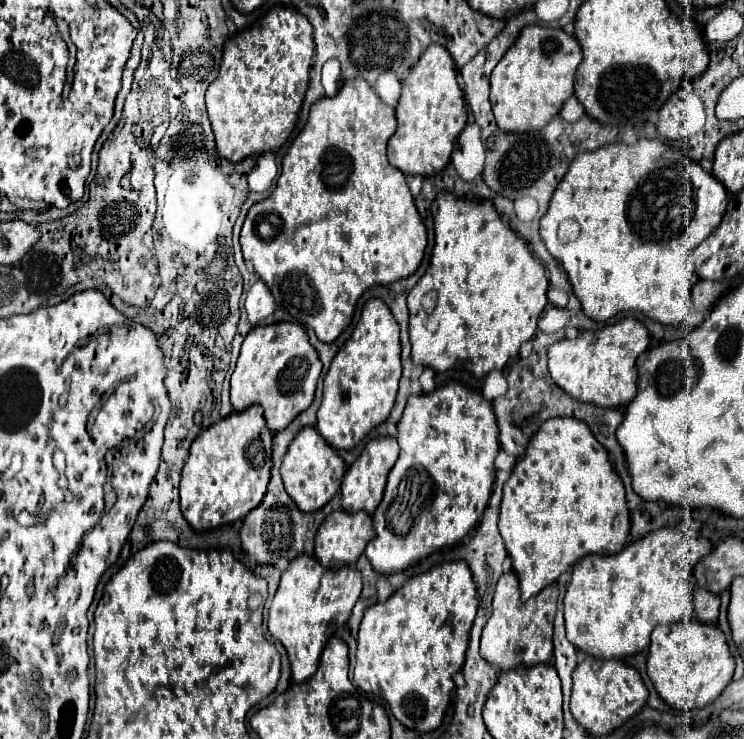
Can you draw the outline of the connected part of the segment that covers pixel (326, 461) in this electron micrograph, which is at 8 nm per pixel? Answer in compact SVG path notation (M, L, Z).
M310 426L300 430L298 436L292 440L292 444L284 456L284 464L280 468L288 496L304 512L316 512L324 504L328 504L334 498L334 494L338 492L344 472L346 472L344 460L336 454L336 450L332 446L328 446L324 442L320 432Z

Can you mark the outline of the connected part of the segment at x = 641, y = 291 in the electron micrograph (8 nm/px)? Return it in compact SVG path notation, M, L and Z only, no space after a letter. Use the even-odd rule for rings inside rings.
M638 138L634 144L624 144L624 142L612 142L606 144L598 150L592 152L580 152L574 160L572 166L568 168L568 172L564 174L562 182L556 186L550 206L546 210L546 214L540 218L540 238L544 240L548 252L560 262L560 266L564 268L568 282L572 284L574 296L580 300L582 310L588 318L596 320L596 322L606 322L610 318L614 318L618 312L626 312L626 310L634 310L634 312L642 312L648 318L664 324L664 326L678 326L682 324L694 304L692 304L692 296L690 296L690 288L692 288L692 278L694 278L694 264L692 264L692 252L694 248L718 226L718 222L724 216L728 204L728 192L724 188L724 184L714 176L702 170L702 166L698 162L694 162L690 156L686 154L678 154L674 152L670 146L666 146L664 142L660 142L658 138Z

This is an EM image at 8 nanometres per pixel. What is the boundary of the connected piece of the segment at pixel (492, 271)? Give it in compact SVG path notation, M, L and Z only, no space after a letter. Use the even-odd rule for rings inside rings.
M448 192L440 194L432 204L436 244L426 274L408 294L410 310L410 342L412 362L446 372L460 363L474 378L484 378L490 370L502 370L508 360L516 358L520 346L538 330L538 318L548 298L548 278L544 266L532 256L524 240L504 226L492 202L466 202Z

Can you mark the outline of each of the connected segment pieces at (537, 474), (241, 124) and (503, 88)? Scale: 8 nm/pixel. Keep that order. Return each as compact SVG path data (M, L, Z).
M558 416L558 418L550 418L548 422L544 422L538 428L538 432L528 442L528 450L526 450L524 458L520 458L520 462L516 462L516 466L512 470L512 476L504 484L504 498L502 498L502 506L500 506L500 522L498 522L498 528L500 528L500 534L504 538L504 546L508 550L508 556L512 560L512 568L514 568L518 580L520 580L520 594L522 594L520 598L522 598L522 602L528 600L530 596L538 594L542 588L554 584L558 580L558 576L562 572L566 572L568 568L572 568L574 562L578 562L582 556L588 556L588 554L608 556L608 554L616 554L616 552L620 552L624 548L626 536L628 536L628 530L630 530L630 512L628 512L628 506L626 506L624 486L622 486L618 474L610 466L608 452L604 450L604 446L600 446L600 442L596 442L596 438L588 430L588 426L584 426L584 422L580 422L576 418L560 418Z
M288 6L272 8L262 20L234 34L224 46L224 58L220 64L218 78L206 90L206 108L212 122L216 150L230 162L240 162L252 154L278 152L282 144L288 140L296 126L298 110L302 106L306 88L308 88L308 72L314 56L314 40L312 40L312 24L304 14Z
M536 24L526 26L520 32L518 40L510 46L510 50L492 70L490 102L498 128L504 132L530 132L546 126L560 112L562 104L574 94L574 74L580 64L580 58L582 54L576 38L568 36L562 28L540 28Z

